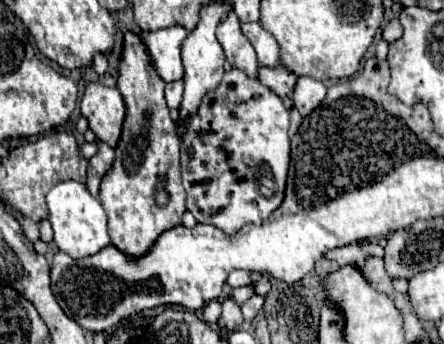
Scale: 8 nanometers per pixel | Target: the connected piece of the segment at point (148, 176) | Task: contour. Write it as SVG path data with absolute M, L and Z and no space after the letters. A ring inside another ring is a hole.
M127 31L123 35L117 89L123 95L127 113L123 119L119 143L115 147L115 161L99 185L99 201L109 217L107 229L111 243L117 245L117 249L123 253L139 257L141 253L149 251L149 245L153 245L153 241L165 229L177 227L181 223L181 217L185 213L185 189L181 185L179 169L181 141L175 133L175 123L171 121L165 103L165 81L155 73L145 41L133 31ZM159 175L167 175L167 191L171 195L171 201L165 207L159 207L153 199L153 187Z

